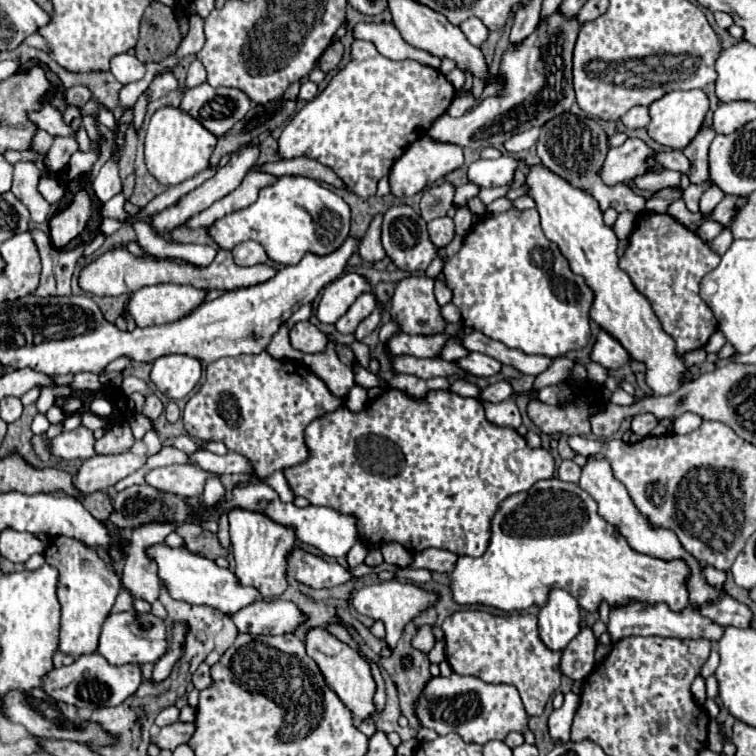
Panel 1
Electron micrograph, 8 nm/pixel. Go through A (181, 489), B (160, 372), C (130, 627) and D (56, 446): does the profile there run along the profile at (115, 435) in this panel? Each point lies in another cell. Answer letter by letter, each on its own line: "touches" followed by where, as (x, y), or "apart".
A: apart
B: apart
C: apart
D: touches (94, 447)

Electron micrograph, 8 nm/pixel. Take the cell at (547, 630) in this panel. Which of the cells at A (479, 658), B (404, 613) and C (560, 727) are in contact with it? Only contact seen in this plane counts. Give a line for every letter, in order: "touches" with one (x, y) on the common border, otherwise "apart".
A: touches (542, 640)
B: apart
C: apart

